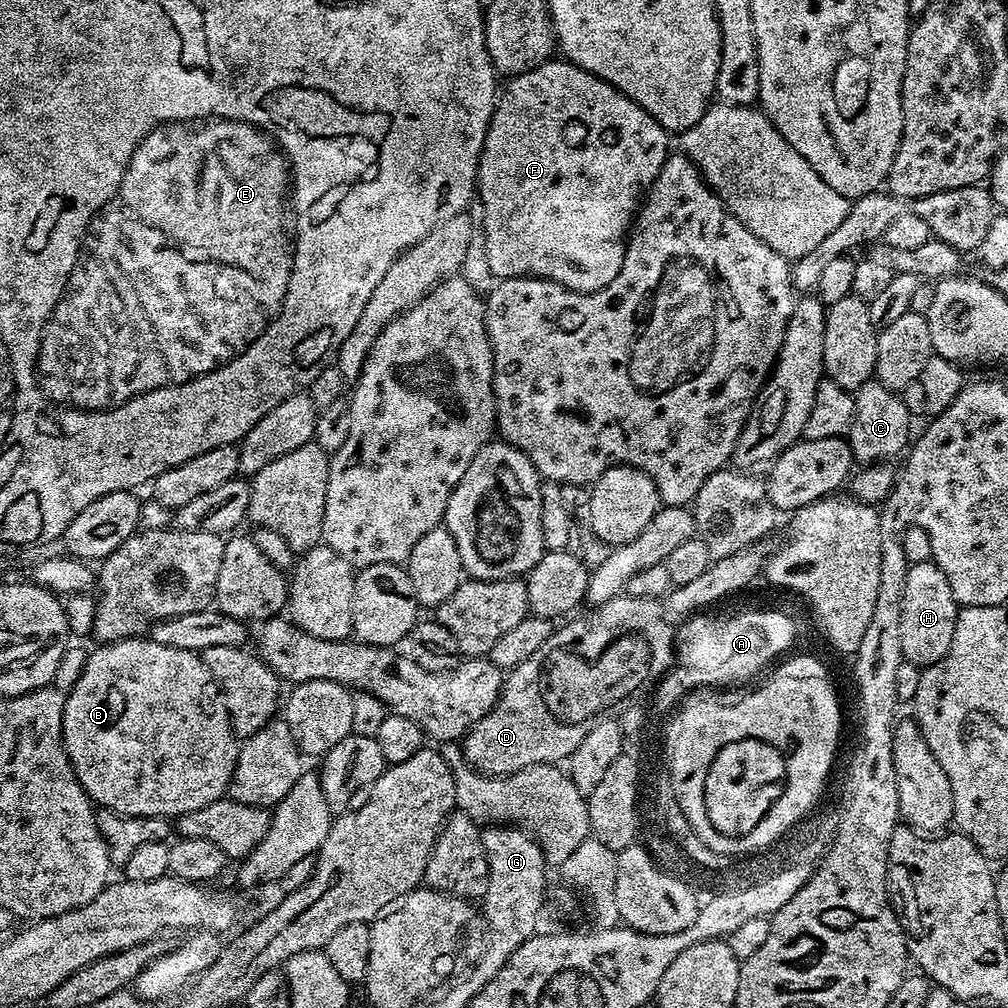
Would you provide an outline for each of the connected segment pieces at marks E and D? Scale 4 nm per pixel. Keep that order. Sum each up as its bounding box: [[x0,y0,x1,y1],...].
[[118,110,302,286],[463,657,576,778]]

